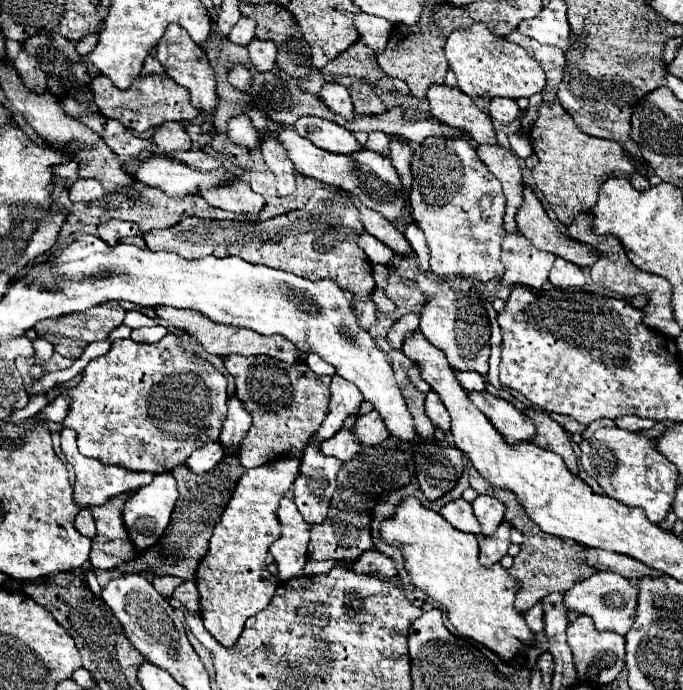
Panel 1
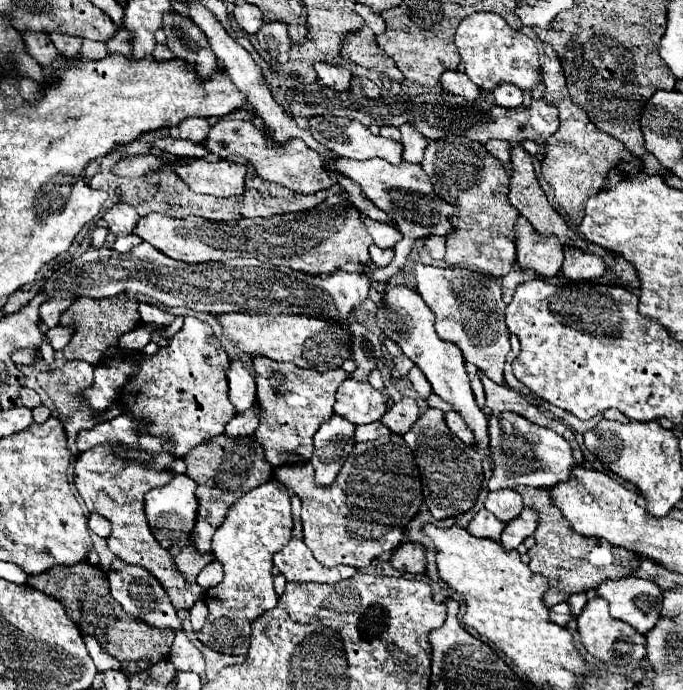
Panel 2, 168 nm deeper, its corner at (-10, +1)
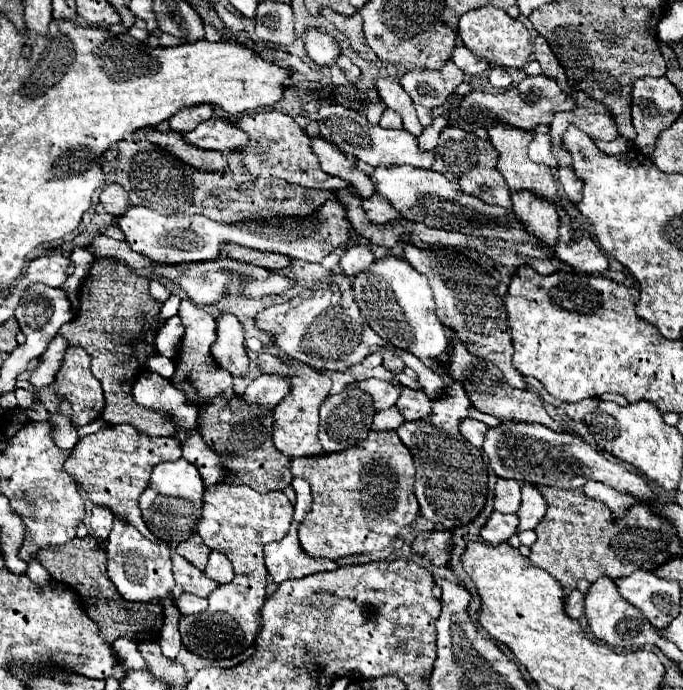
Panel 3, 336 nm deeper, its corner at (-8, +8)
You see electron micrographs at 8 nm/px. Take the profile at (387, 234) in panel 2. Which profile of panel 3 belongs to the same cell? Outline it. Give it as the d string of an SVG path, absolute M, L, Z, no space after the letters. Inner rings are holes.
M373 194L371 198L363 200L363 210L367 214L367 218L373 222L373 224L387 224L391 220L397 218L397 212L391 208L389 202L385 202L385 198L381 198L379 194Z

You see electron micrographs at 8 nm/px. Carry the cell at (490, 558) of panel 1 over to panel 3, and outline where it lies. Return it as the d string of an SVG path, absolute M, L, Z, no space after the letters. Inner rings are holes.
M525 484L521 492L523 492L523 500L521 500L521 508L517 510L517 516L519 516L517 532L535 530L539 520L545 516L547 502L533 484Z

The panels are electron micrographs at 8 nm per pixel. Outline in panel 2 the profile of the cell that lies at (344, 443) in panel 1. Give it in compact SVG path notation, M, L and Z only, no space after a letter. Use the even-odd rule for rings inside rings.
M373 421L367 425L359 425L355 431L355 441L375 441L381 435L389 435L391 431L381 423L381 421Z

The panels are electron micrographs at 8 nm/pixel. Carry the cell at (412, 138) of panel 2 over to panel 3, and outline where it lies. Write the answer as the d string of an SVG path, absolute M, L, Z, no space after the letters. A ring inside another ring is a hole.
M379 78L377 80L377 92L379 92L381 100L387 104L387 108L393 108L401 116L403 128L407 132L411 132L415 138L419 138L421 132L423 132L423 126L417 122L417 114L413 110L413 102L411 102L409 94L405 94L401 84L395 82L395 80Z

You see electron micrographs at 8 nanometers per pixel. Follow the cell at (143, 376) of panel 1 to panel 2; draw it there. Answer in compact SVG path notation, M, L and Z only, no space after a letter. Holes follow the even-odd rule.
M185 317L183 329L173 337L169 347L159 349L151 357L137 357L141 371L121 391L123 413L147 417L153 423L149 425L153 435L173 435L175 443L165 443L165 449L177 457L185 457L191 445L199 445L199 441L207 441L207 437L217 437L225 431L225 425L235 415L235 407L227 397L225 377L229 355L207 323Z

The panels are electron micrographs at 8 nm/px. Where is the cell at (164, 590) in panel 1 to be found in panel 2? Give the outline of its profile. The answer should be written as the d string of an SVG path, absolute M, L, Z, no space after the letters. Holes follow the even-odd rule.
M185 545L181 547L179 555L175 557L175 563L177 563L177 569L187 577L187 581L195 581L199 571L207 565L215 561L215 555L213 553L199 553L195 545Z

